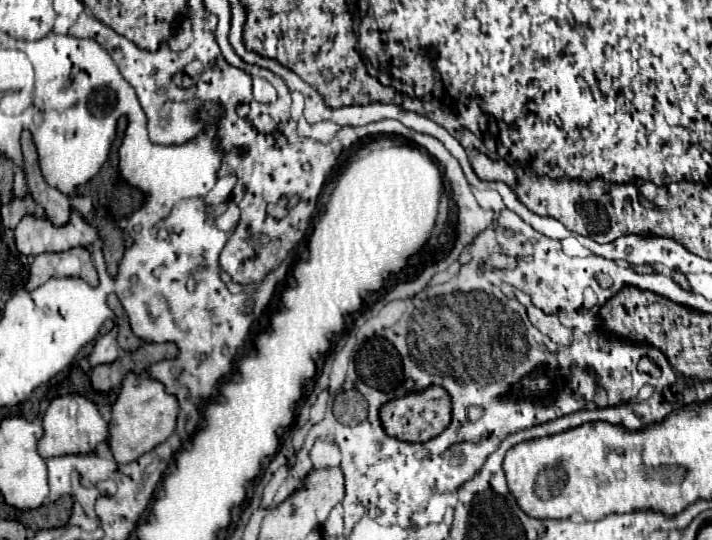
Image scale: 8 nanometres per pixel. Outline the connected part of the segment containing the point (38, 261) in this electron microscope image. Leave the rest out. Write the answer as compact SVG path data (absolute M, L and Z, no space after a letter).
M71 248L65 252L39 254L31 264L29 282L25 288L35 290L37 286L45 284L49 278L65 278L65 276L83 278L91 286L99 282L89 248Z

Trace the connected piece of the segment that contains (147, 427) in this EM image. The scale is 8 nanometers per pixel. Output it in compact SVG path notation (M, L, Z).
M129 372L123 378L121 392L113 404L113 420L109 424L109 446L113 458L121 464L137 460L141 454L153 450L157 444L165 442L177 422L179 402L173 394L165 392L165 386L155 378L145 378L135 372Z

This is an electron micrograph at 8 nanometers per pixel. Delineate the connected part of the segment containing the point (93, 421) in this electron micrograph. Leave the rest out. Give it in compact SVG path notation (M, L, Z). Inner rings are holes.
M69 394L51 400L43 414L43 436L37 444L37 450L43 458L51 456L63 456L63 454L87 454L93 452L99 442L107 440L107 422L101 418L97 406L79 396L79 394Z

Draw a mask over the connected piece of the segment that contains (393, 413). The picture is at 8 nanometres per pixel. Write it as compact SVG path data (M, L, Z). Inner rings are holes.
M429 386L423 392L413 392L403 398L389 400L381 406L379 418L389 436L405 442L425 442L441 434L451 422L451 398L441 386Z

